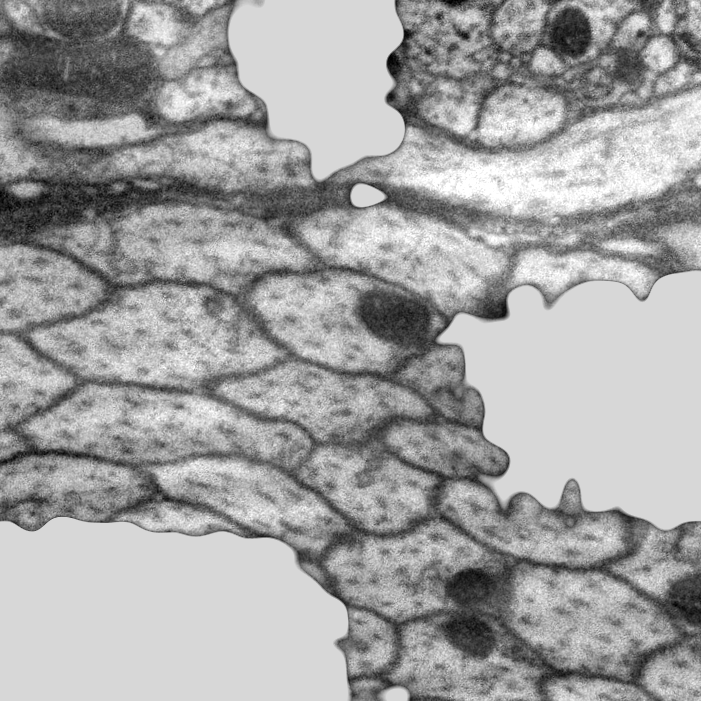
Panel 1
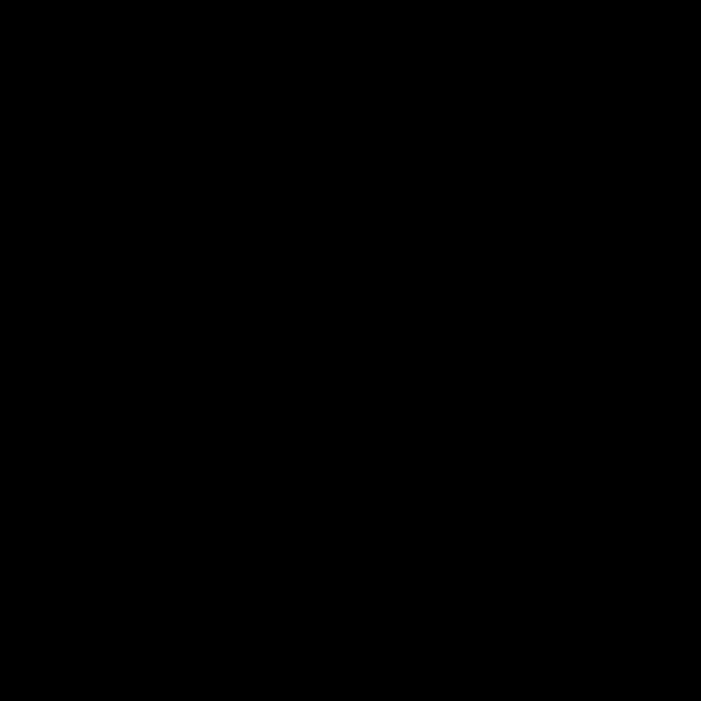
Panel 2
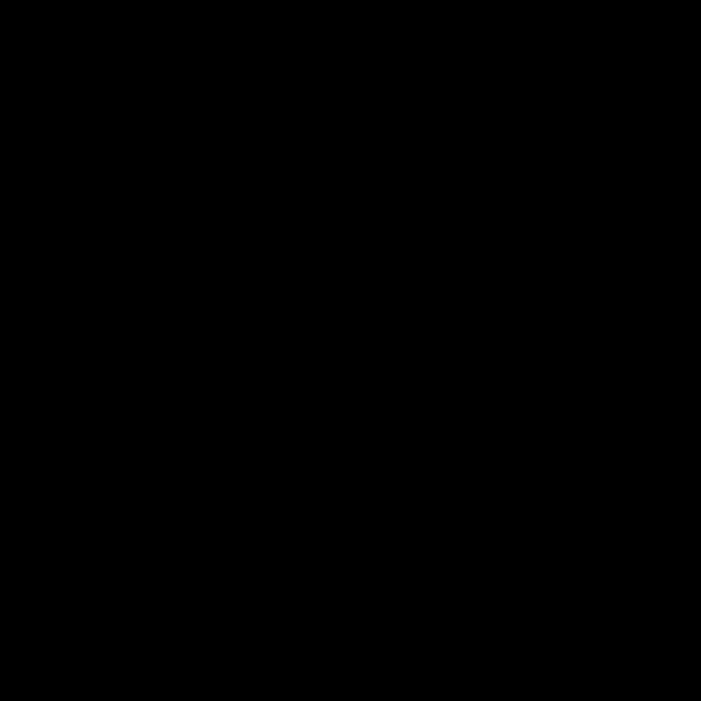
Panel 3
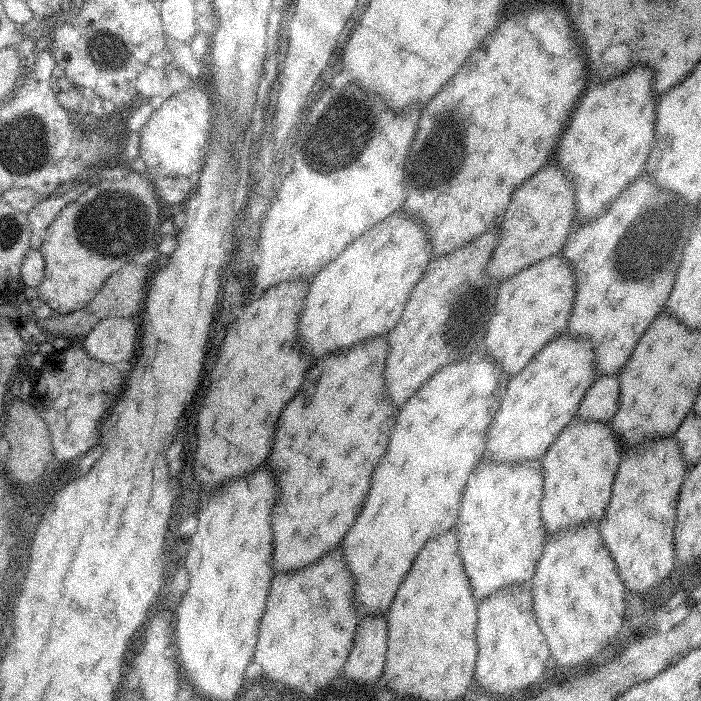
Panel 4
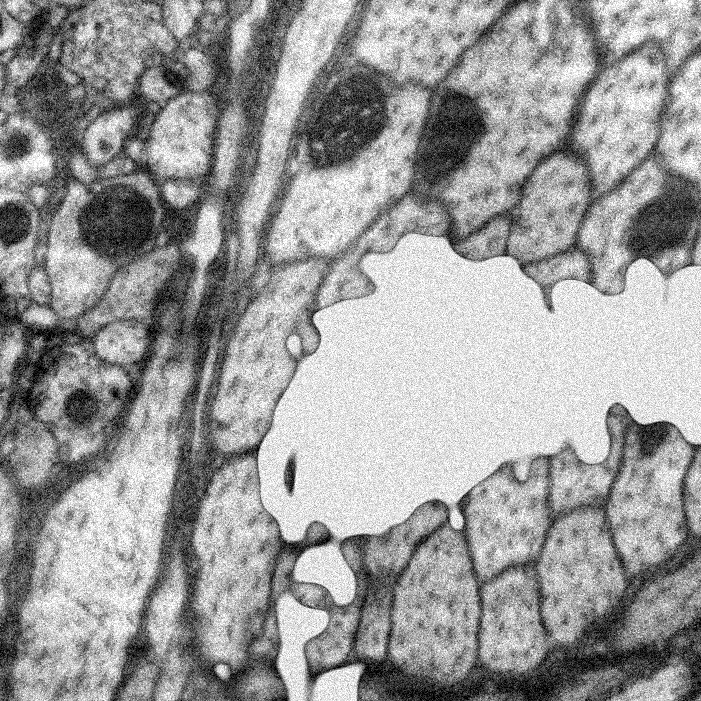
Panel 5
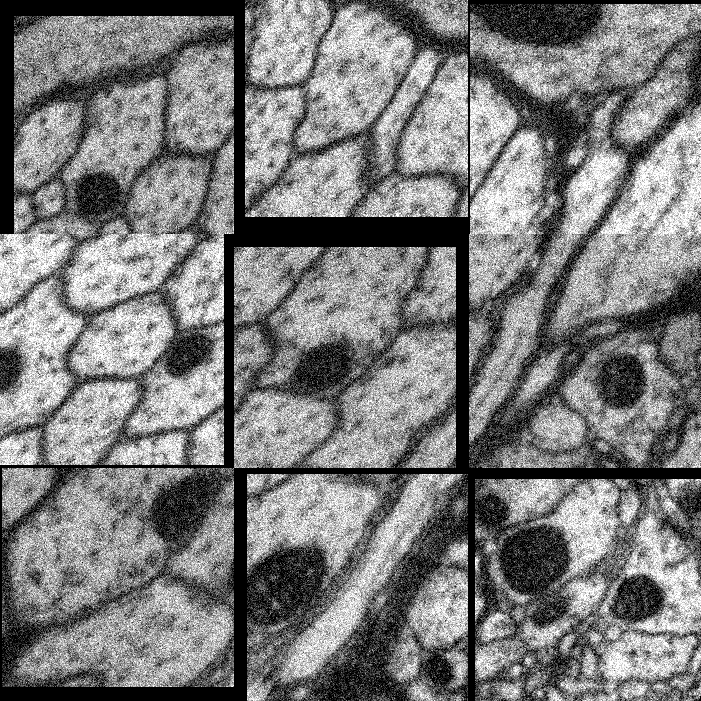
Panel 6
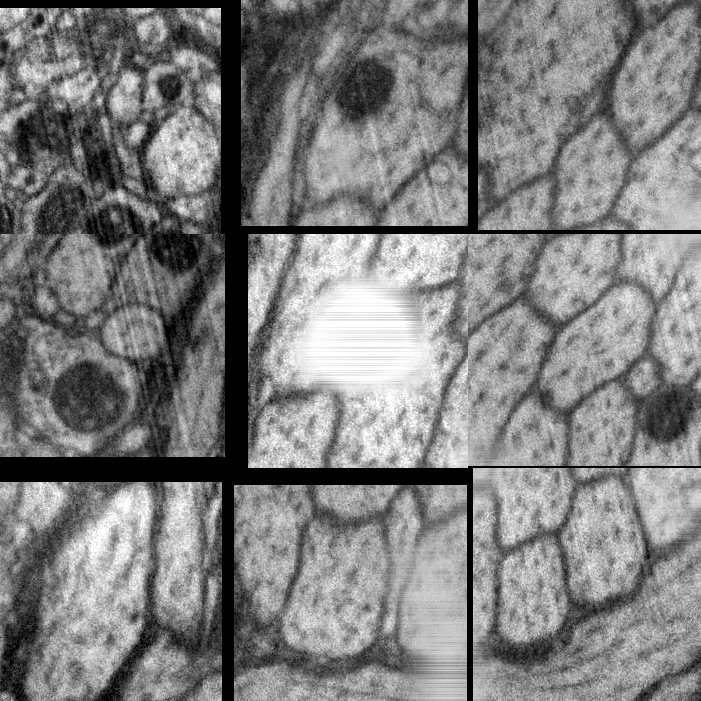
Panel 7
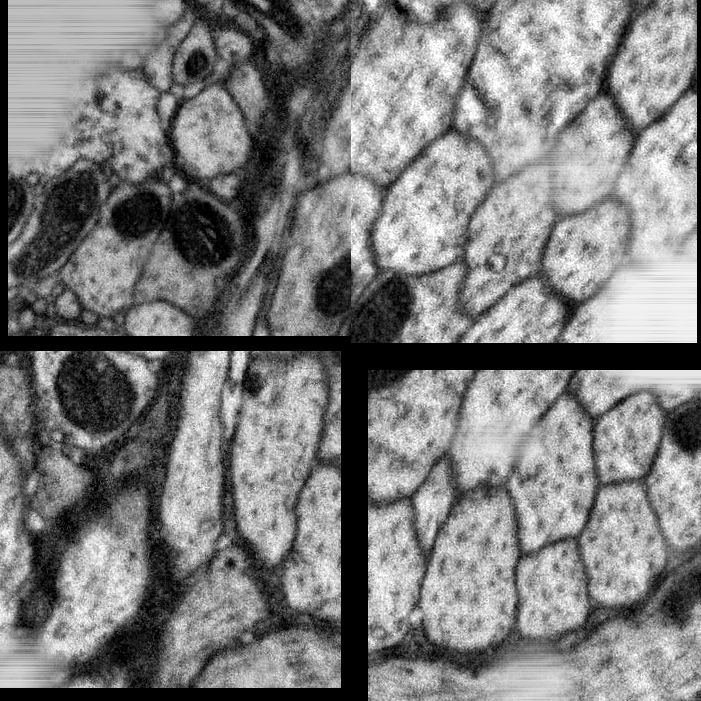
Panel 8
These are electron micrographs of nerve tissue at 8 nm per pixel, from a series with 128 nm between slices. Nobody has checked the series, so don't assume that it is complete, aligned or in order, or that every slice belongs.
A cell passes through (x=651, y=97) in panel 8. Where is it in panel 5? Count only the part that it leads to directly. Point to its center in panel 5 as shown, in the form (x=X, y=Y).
(x=617, y=127)

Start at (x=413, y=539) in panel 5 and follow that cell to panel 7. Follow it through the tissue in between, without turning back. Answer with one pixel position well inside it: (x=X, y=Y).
(x=493, y=367)

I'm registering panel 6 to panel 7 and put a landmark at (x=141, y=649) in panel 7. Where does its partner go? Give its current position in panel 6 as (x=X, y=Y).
(x=632, y=150)

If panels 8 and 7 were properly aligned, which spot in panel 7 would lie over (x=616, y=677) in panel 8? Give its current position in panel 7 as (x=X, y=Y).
(x=604, y=659)

